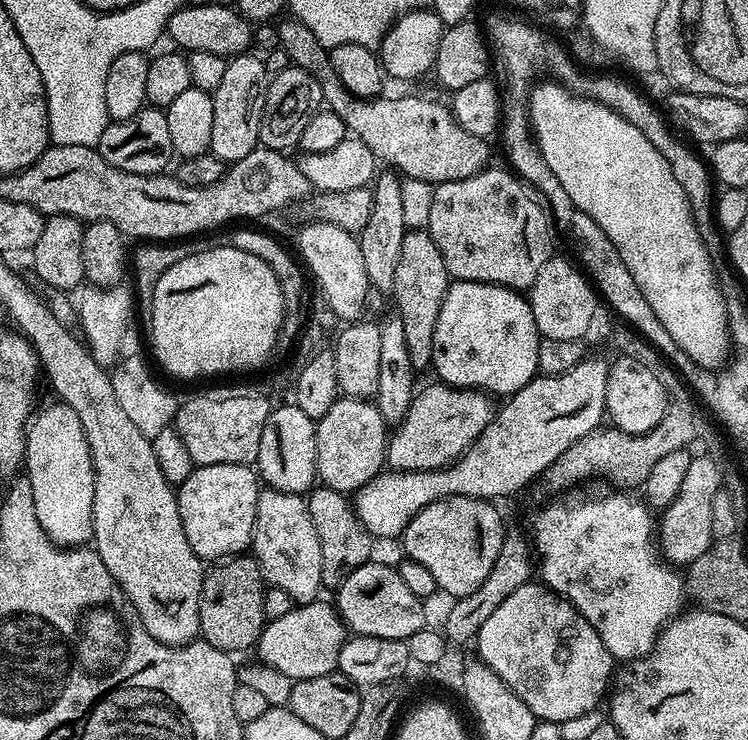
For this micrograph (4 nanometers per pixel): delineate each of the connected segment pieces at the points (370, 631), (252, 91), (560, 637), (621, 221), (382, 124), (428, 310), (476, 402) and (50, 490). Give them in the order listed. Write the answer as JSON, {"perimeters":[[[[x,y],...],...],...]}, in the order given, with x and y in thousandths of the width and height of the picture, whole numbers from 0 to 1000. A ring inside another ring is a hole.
{"perimeters":[[[[503,761],[479,765],[479,770],[473,770],[455,788],[447,800],[447,820],[467,855],[545,866],[560,849],[568,847],[568,812],[544,795],[543,786],[537,786],[533,772],[525,764],[523,768],[519,762]]],[[[322,73],[309,77],[302,89],[302,101],[283,124],[286,138],[286,177],[281,181],[281,205],[301,223],[329,214],[348,195],[350,154],[356,143],[361,99],[352,80],[342,73]]],[[[719,786],[695,792],[663,822],[635,859],[635,873],[640,893],[671,916],[725,976],[750,978],[795,961],[806,941],[809,945],[821,911],[818,885],[799,854],[755,807],[747,807]]],[[[737,112],[722,114],[718,119],[715,115],[706,131],[705,145],[714,188],[718,197],[722,199],[722,207],[730,219],[730,224],[735,224],[735,230],[741,230],[741,238],[746,241],[747,246],[751,246],[751,257],[757,257],[765,278],[778,284],[778,289],[794,295],[794,300],[799,300],[799,305],[805,305],[805,311],[810,311],[810,322],[816,322],[816,327],[821,327],[826,343],[832,343],[832,354],[837,354],[837,365],[842,365],[842,370],[848,370],[848,381],[853,381],[853,392],[858,392],[864,408],[869,408],[869,419],[874,419],[874,424],[880,424],[880,435],[885,435],[885,441],[890,441],[890,447],[896,450],[896,457],[901,457],[904,466],[926,489],[937,495],[952,492],[956,486],[965,485],[967,481],[969,485],[976,476],[976,461],[973,457],[971,414],[963,396],[960,365],[952,358],[947,334],[939,327],[930,296],[925,293],[925,274],[921,273],[914,253],[906,246],[906,241],[901,241],[896,219],[890,219],[890,214],[885,214],[880,197],[874,197],[874,192],[869,192],[869,186],[864,186],[864,181],[858,181],[858,176],[853,176],[853,170],[848,170],[837,158],[830,157],[825,147],[801,135],[790,134],[781,127],[769,130],[759,120],[763,118],[755,116],[753,112]]],[[[394,24],[384,26],[376,26],[372,32],[374,64],[388,73],[394,91],[413,97],[425,116],[430,116],[433,141],[457,159],[467,180],[483,189],[504,218],[525,224],[547,243],[563,243],[579,251],[628,241],[654,220],[652,200],[647,196],[651,193],[643,185],[618,176],[603,150],[583,135],[571,135],[567,130],[535,130],[531,135],[481,134],[467,127],[455,115],[439,77],[440,66],[420,51],[414,35]]],[[[541,312],[525,389],[529,399],[527,422],[537,430],[537,446],[543,450],[543,468],[548,473],[548,489],[556,500],[567,496],[571,499],[576,493],[580,478],[580,441],[586,441],[586,419],[591,419],[600,382],[596,354],[571,312]]],[[[582,516],[551,536],[551,547],[540,566],[528,574],[519,596],[516,627],[531,638],[580,638],[608,627],[640,592],[658,569],[660,546],[639,527],[606,524],[602,519]]],[[[74,543],[53,564],[39,572],[32,596],[32,622],[35,642],[45,662],[45,695],[51,695],[51,705],[56,705],[56,716],[67,728],[82,738],[112,738],[123,730],[123,685],[126,684],[126,635],[123,615],[115,597],[115,586],[110,581],[110,570],[104,570],[104,559],[94,554],[83,543]]]]}

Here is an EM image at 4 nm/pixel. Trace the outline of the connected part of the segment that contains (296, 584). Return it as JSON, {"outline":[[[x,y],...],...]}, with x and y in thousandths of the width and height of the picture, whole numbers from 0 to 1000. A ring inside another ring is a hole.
{"outline":[[[360,658],[349,664],[334,746],[348,761],[354,785],[362,793],[382,797],[397,818],[424,809],[426,800],[422,799],[430,795],[430,738],[425,738],[425,716],[414,705],[412,677],[405,669]]]}

